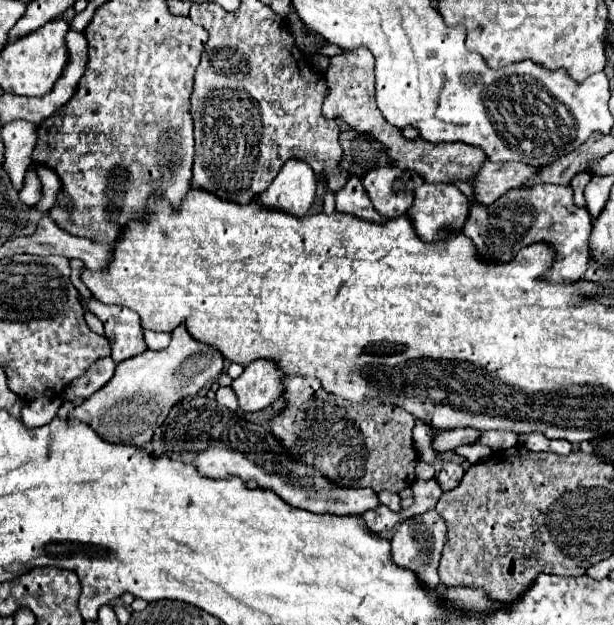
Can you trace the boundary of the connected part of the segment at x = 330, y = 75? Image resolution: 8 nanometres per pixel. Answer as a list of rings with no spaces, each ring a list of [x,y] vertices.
[[[355,50],[355,52],[343,52],[335,58],[331,58],[329,72],[325,74],[327,80],[327,96],[323,102],[323,116],[329,120],[343,120],[353,130],[359,130],[363,134],[369,134],[375,138],[381,146],[387,150],[387,158],[393,166],[407,168],[419,172],[425,182],[455,182],[461,180],[469,184],[481,170],[483,162],[487,160],[485,152],[479,146],[471,146],[465,142],[441,142],[431,144],[423,140],[421,136],[415,140],[407,140],[403,132],[389,124],[381,110],[375,106],[375,74],[373,74],[373,58],[367,54],[367,50]]]

